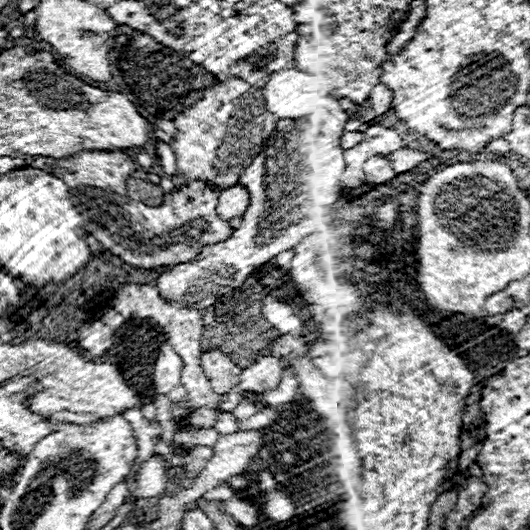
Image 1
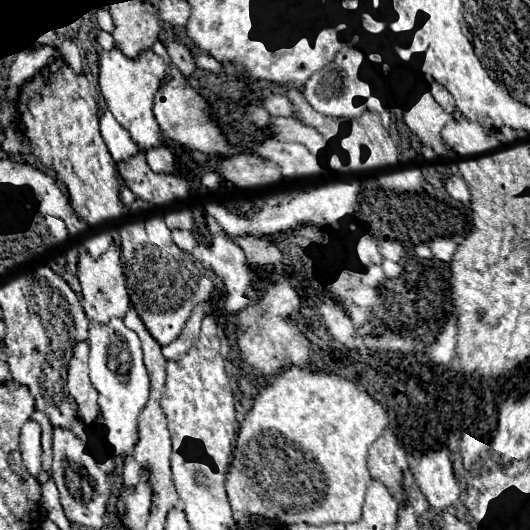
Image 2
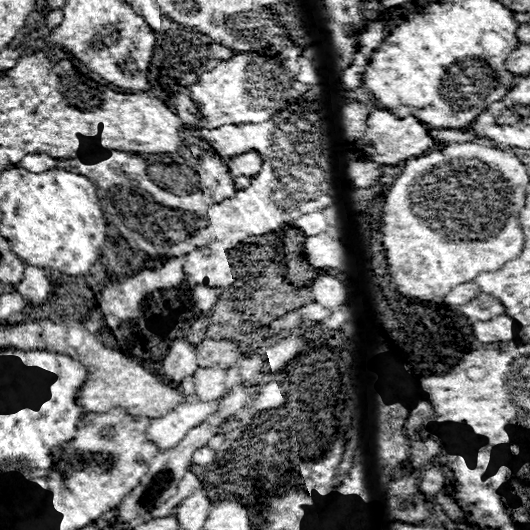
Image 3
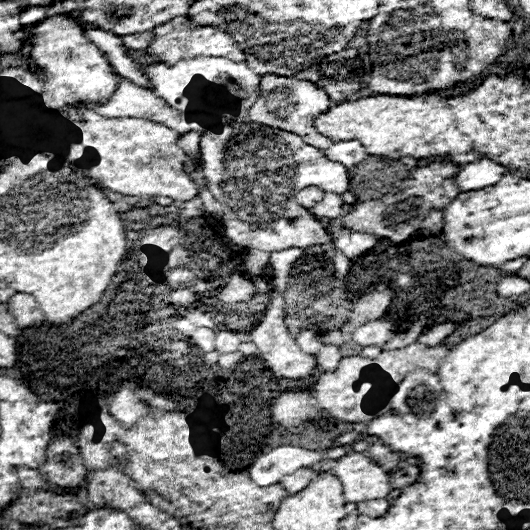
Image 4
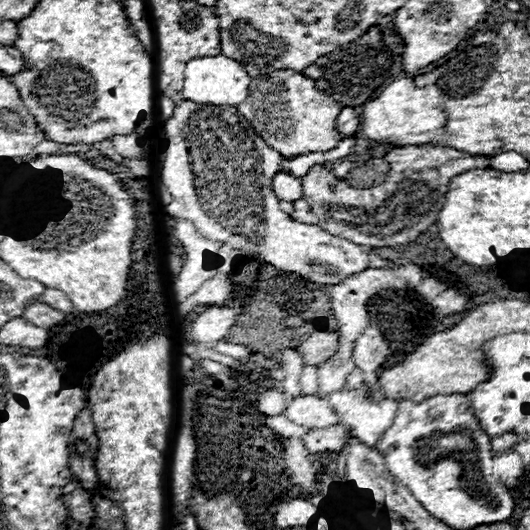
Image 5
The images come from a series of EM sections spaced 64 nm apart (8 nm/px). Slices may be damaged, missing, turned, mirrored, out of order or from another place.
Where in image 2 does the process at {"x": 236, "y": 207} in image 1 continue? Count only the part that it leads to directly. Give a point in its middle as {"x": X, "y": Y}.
{"x": 184, "y": 241}

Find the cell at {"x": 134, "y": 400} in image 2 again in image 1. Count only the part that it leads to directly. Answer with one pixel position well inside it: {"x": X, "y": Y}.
{"x": 292, "y": 93}

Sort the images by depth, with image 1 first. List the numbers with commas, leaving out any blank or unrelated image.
1, 5, 3, 4, 2

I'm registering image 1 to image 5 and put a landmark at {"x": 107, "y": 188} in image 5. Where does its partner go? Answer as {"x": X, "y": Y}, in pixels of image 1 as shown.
{"x": 435, "y": 184}

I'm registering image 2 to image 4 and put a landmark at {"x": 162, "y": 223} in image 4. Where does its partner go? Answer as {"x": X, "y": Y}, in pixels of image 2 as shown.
{"x": 246, "y": 351}

